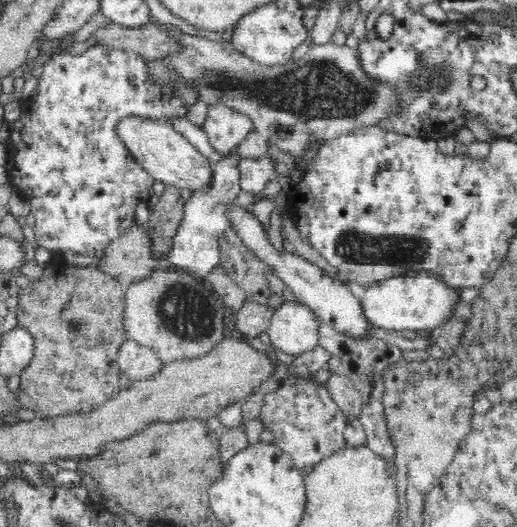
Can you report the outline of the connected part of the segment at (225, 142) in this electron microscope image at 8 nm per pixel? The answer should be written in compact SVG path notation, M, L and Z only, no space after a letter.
M223 104L207 105L207 117L202 128L220 157L229 154L247 133L253 131L252 121L247 116Z

